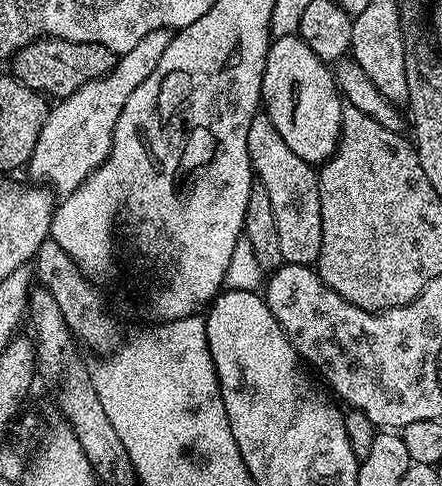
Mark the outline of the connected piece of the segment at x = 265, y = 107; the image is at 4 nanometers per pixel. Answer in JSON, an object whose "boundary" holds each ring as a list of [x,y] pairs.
{"boundary":[[[296,34],[282,36],[269,45],[260,93],[263,113],[278,128],[278,136],[302,156],[302,160],[323,164],[331,158],[340,139],[344,106],[329,63],[322,61]]]}

